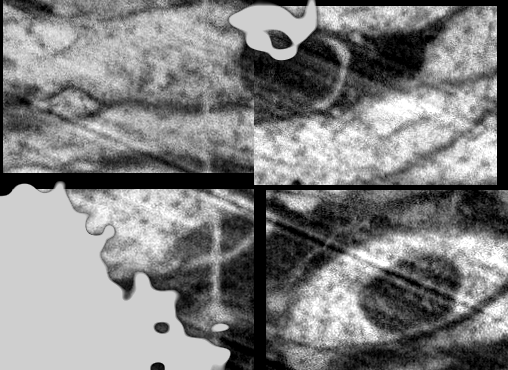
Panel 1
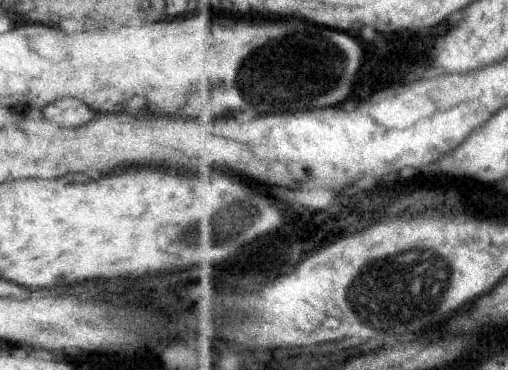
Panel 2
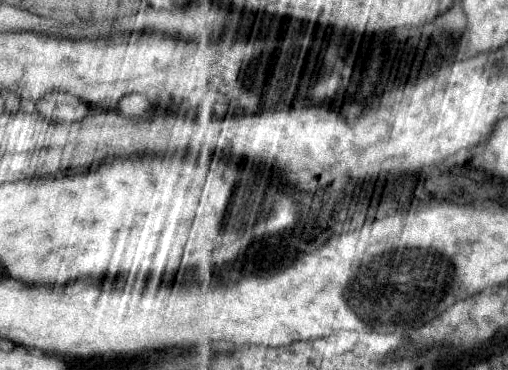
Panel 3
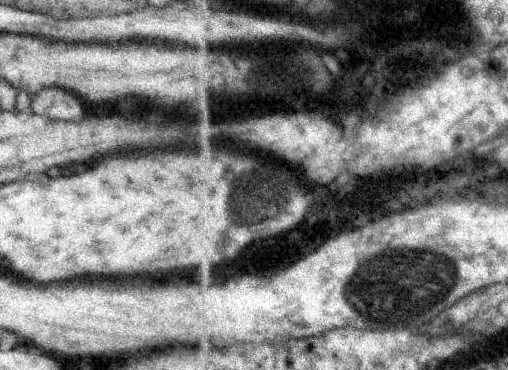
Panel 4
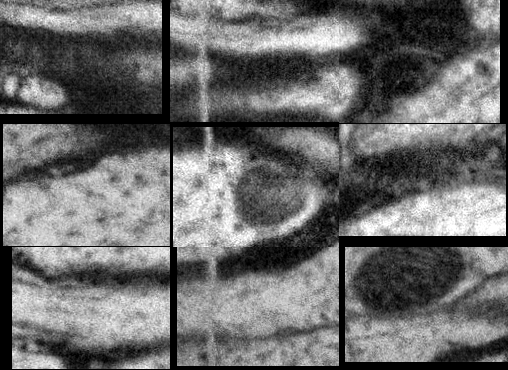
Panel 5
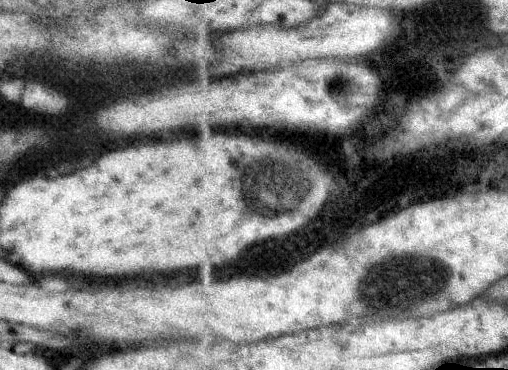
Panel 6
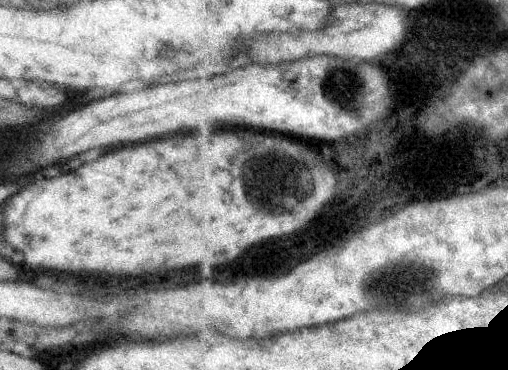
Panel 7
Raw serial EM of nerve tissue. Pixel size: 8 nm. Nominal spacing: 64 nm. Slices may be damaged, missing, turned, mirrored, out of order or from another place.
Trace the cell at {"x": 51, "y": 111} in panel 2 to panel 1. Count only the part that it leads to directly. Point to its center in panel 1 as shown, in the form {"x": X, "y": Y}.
{"x": 69, "y": 103}

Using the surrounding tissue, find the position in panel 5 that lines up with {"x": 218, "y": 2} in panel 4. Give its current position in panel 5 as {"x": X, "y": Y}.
{"x": 218, "y": 0}

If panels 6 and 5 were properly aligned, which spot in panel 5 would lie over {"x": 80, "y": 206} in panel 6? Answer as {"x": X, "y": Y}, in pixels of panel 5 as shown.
{"x": 82, "y": 205}

